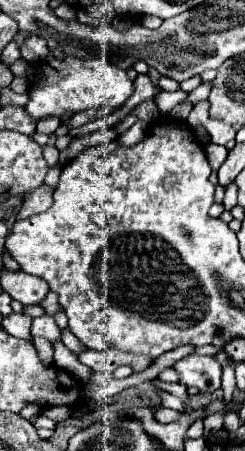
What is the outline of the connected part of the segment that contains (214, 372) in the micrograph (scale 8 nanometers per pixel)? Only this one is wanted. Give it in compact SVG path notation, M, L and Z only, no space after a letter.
M190 354L172 366L180 374L180 384L190 388L196 386L200 392L214 392L220 388L222 366L216 356Z

